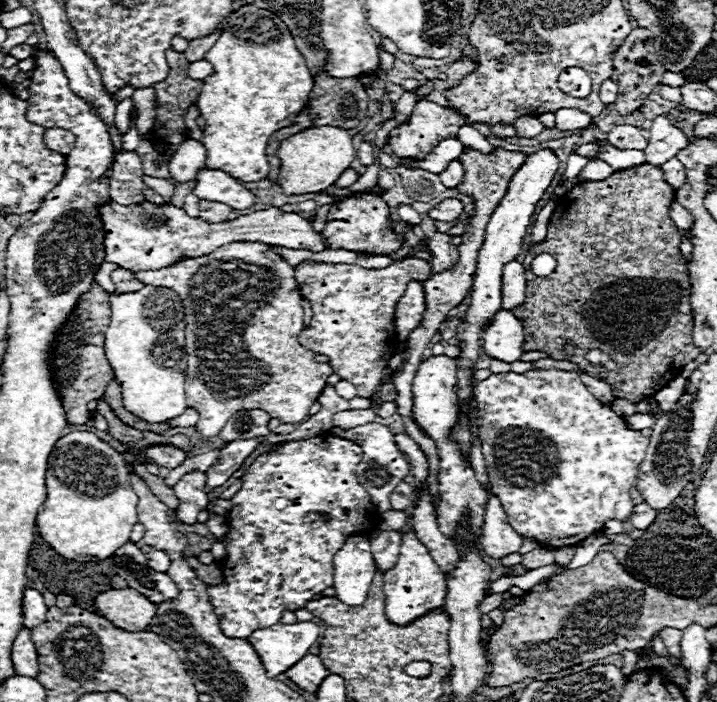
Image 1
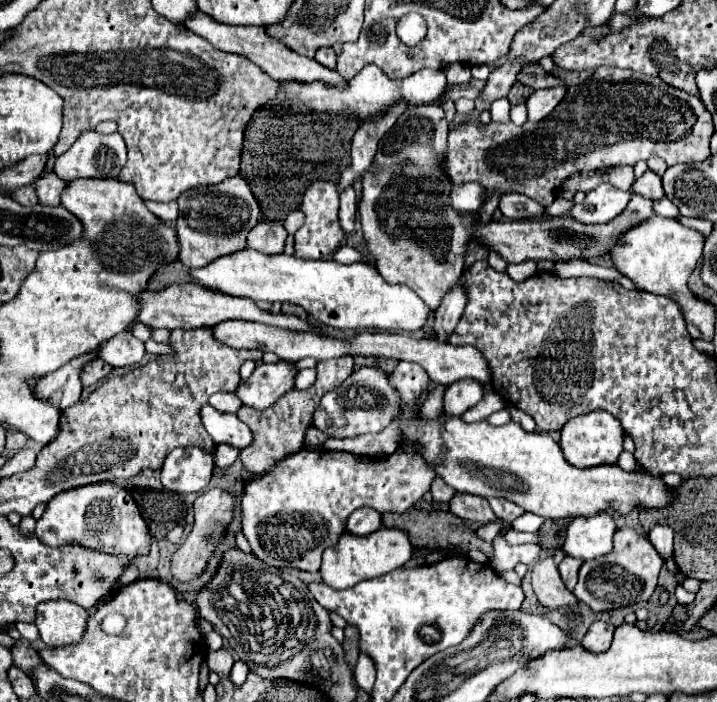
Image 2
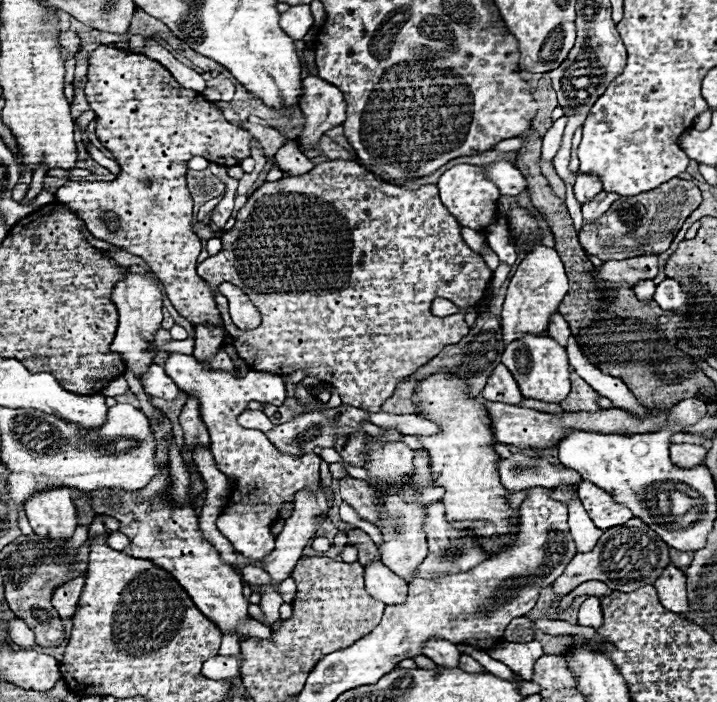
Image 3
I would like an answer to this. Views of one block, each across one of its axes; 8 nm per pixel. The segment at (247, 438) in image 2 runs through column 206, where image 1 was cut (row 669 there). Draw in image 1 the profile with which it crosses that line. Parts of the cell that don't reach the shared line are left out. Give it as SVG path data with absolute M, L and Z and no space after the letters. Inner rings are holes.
M414 660L414 664L408 664L404 668L404 672L408 672L408 676L428 676L430 670L432 670L432 666L426 660Z

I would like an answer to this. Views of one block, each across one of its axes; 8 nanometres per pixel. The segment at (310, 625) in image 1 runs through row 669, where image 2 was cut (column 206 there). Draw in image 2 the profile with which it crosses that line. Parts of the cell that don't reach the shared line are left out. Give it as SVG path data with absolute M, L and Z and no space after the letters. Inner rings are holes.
M252 248L222 256L204 268L192 268L190 278L226 296L250 298L254 302L288 302L302 306L314 320L324 326L340 330L386 330L386 332L414 332L424 326L430 308L412 288L402 284L388 284L374 266L356 262L340 264L336 260L302 260L296 256L276 254L264 256Z

